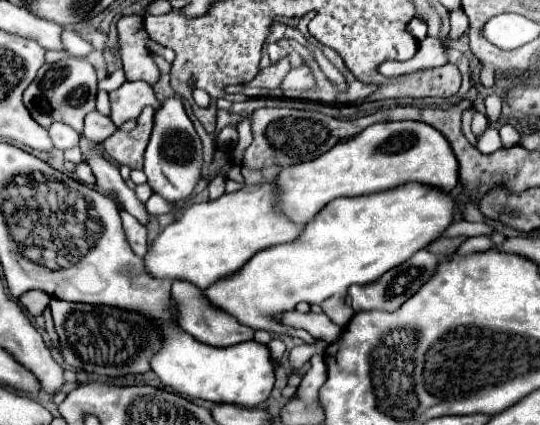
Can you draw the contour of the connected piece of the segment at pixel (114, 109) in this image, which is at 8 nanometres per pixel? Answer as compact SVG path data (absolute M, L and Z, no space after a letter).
M125 82L121 88L109 94L111 98L110 118L117 128L141 114L145 106L159 108L161 102L155 98L153 88L143 82Z

